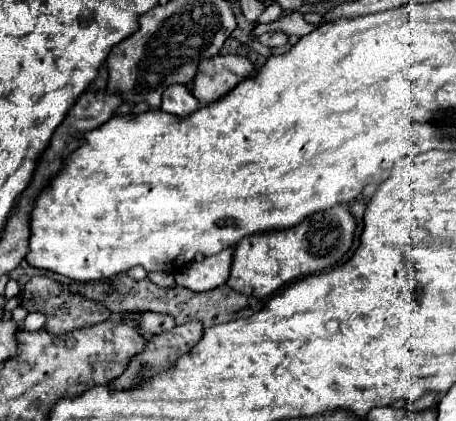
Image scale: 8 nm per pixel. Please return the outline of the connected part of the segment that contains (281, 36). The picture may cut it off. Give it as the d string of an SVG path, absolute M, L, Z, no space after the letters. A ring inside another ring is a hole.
M273 31L273 33L263 33L261 37L259 37L259 43L261 45L265 45L265 47L271 47L271 49L275 49L275 47L283 47L285 43L287 43L287 35L285 33L281 33L281 31Z

